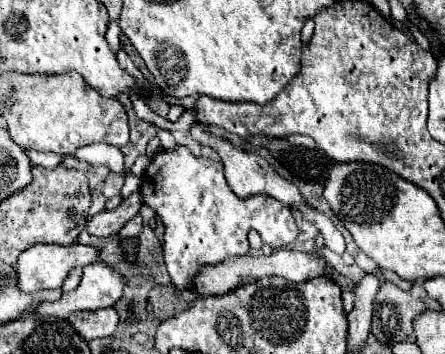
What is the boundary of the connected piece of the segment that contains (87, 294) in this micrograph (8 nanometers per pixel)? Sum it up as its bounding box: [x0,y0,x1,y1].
[35,263,123,319]

